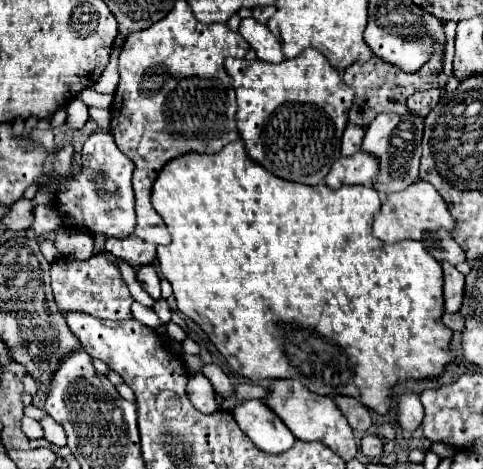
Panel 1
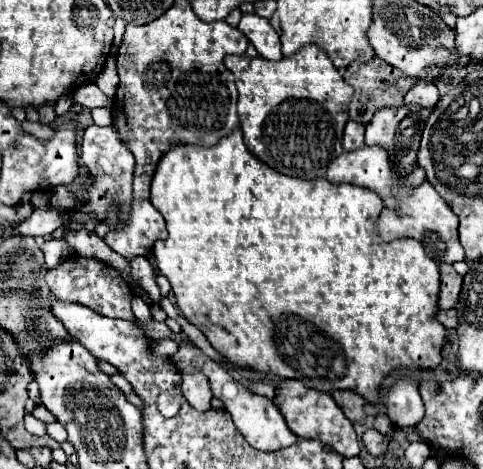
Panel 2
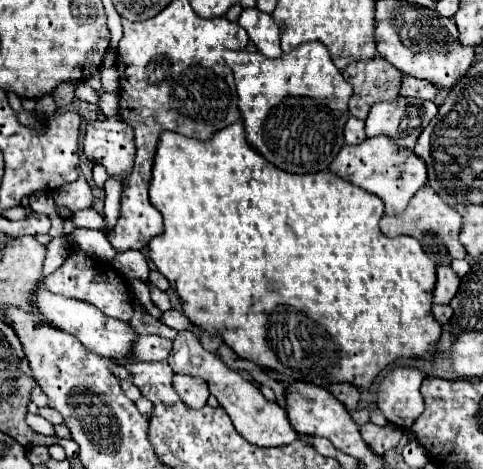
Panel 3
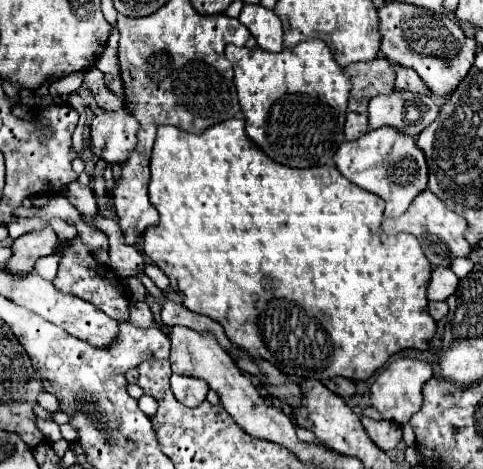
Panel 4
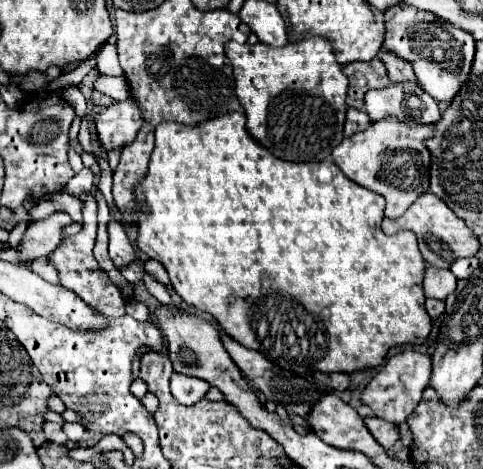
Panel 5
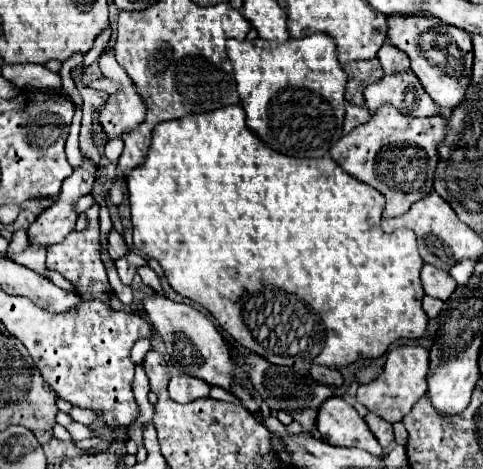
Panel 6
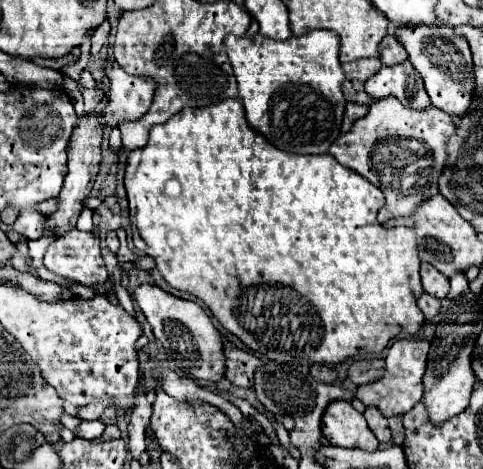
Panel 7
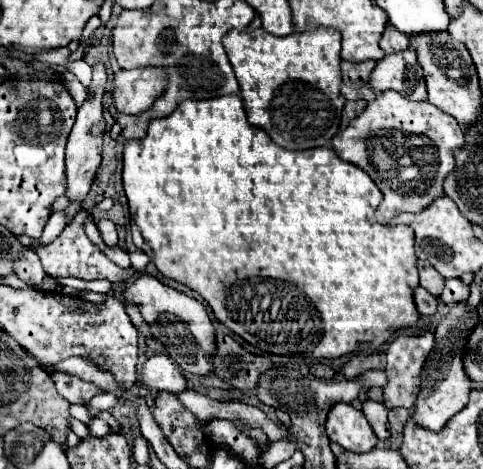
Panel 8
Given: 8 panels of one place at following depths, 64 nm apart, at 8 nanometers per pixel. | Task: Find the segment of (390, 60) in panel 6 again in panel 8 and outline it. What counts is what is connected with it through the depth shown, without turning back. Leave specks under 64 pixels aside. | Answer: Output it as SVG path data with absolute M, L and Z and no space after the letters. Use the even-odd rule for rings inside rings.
M386 24L382 40L380 40L380 46L384 52L400 52L400 50L408 48L408 44L410 44L410 40L408 40L408 36L404 36L404 32L396 30L392 24Z

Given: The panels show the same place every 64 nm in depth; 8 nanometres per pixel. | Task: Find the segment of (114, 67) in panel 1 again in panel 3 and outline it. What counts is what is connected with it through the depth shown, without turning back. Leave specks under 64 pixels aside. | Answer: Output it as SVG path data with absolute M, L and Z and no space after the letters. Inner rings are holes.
M116 68L102 70L102 88L108 92L118 92L118 70Z

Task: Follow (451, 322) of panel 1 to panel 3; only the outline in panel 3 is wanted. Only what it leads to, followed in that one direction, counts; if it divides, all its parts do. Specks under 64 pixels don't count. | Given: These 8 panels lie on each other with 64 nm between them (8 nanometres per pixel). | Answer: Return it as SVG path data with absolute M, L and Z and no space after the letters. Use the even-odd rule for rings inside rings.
M434 304L434 306L432 306L432 316L434 316L440 324L444 324L444 322L448 322L448 320L452 318L452 308L450 308L448 304Z

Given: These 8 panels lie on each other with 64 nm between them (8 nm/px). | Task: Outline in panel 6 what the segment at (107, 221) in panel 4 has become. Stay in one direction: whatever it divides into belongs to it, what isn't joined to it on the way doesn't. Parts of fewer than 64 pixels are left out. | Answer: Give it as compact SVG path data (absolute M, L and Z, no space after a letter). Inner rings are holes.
M110 230L110 234L108 234L108 254L110 254L110 258L118 260L126 252L128 252L128 246L126 246L124 238L116 230Z

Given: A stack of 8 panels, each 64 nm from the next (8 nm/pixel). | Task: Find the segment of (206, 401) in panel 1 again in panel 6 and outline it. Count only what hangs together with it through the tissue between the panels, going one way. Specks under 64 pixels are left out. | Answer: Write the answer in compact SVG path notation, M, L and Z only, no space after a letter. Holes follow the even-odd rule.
M172 376L168 382L168 394L180 404L188 404L198 398L208 398L210 386L194 376Z

